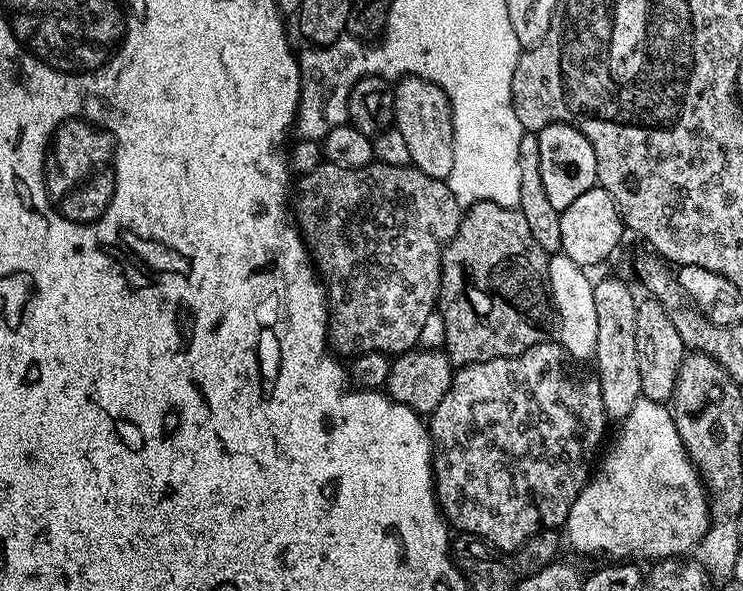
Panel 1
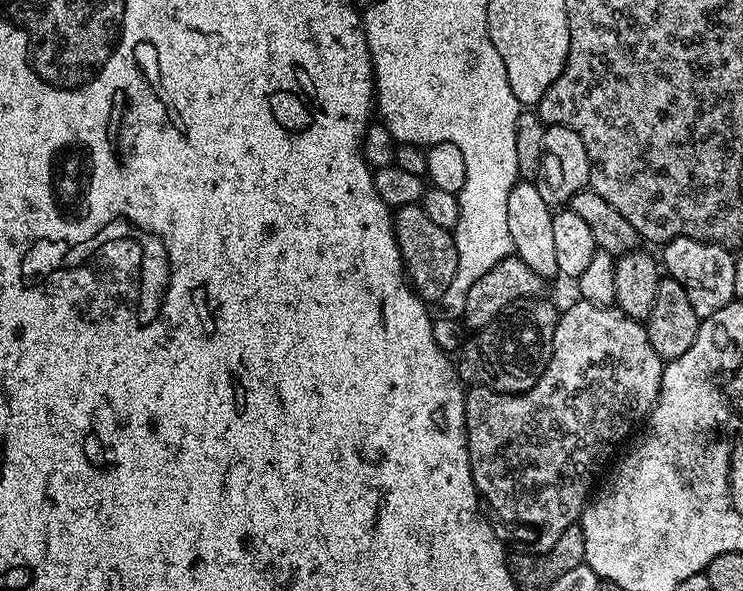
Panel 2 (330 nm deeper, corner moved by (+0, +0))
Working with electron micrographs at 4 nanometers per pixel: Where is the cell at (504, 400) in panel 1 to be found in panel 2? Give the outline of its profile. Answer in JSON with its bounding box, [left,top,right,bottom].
[464,299,665,552]

